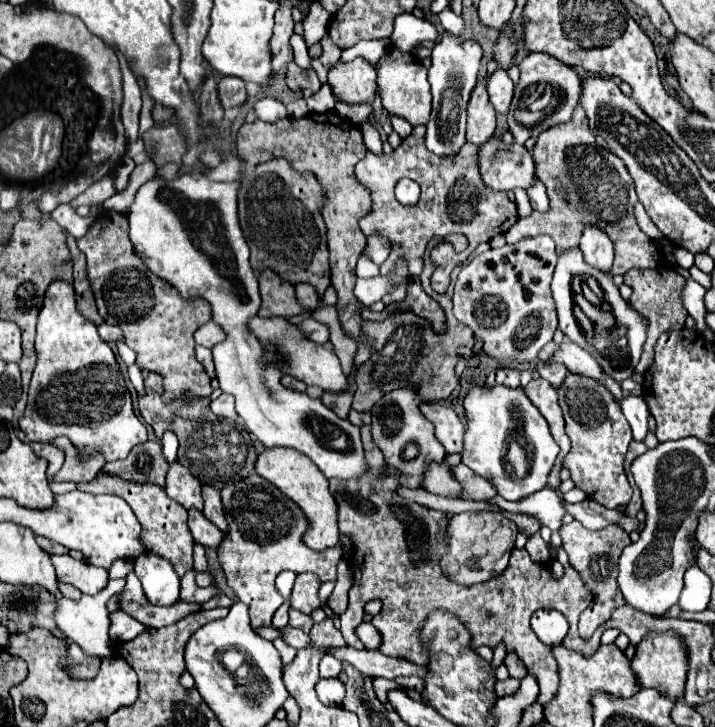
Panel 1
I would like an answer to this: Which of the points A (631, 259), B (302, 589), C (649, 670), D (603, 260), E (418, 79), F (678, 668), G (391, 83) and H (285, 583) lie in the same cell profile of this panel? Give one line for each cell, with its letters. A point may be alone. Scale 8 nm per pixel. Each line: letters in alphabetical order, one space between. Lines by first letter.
A
B
C F
D
E G
H

